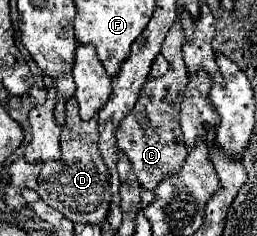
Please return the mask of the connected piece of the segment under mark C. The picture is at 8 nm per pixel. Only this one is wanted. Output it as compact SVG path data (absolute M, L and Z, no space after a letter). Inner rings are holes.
M175 21L167 33L169 71L163 77L149 77L145 81L143 95L135 103L135 109L131 109L131 113L127 113L127 117L119 123L119 129L115 133L117 147L127 153L133 173L137 175L141 187L149 189L149 191L153 191L165 175L175 173L187 157L187 147L183 143L183 135L181 135L179 119L177 119L179 105L183 101L185 87L187 87L187 67L185 67L185 61L181 55L183 41L185 41L185 33L181 29L181 23Z

